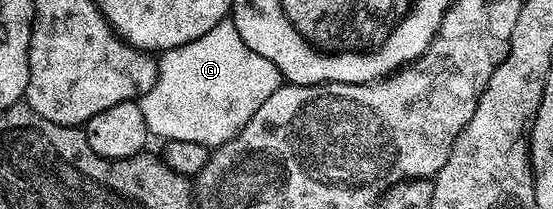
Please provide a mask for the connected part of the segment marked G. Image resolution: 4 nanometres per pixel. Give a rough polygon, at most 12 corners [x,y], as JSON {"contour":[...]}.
{"contour":[[230,19],[158,58],[148,134],[218,147],[281,84]]}

